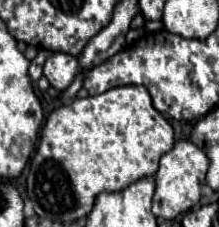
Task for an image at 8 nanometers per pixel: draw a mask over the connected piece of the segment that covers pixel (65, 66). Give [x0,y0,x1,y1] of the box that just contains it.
[44,52,78,90]

